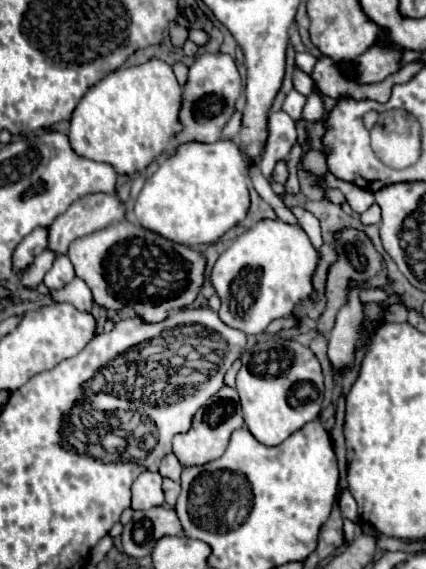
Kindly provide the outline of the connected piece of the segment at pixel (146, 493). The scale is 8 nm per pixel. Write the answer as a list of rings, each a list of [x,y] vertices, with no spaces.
[[[142,472],[132,484],[132,510],[148,510],[162,504],[162,476],[158,472]]]

